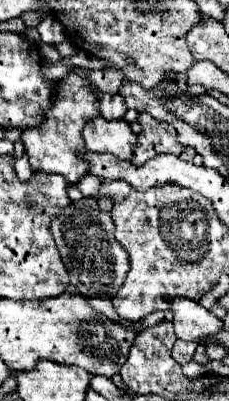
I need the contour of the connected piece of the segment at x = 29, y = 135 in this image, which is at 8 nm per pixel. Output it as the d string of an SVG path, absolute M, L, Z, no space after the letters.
M83 71L81 73L69 73L65 81L61 81L61 97L57 97L57 105L45 113L45 125L39 125L37 129L25 129L21 135L25 155L29 157L33 173L45 171L45 173L59 173L63 175L69 185L75 185L85 173L89 173L89 161L81 157L81 149L85 149L81 131L87 121L95 119L99 115L97 109L97 99L89 89L95 89L91 85Z

